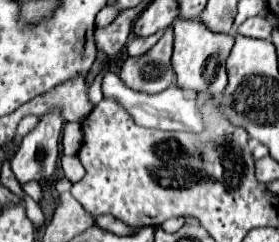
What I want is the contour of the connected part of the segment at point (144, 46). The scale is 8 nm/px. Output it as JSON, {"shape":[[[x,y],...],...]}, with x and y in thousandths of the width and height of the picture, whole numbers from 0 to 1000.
{"shape":[[[563,128],[563,136],[541,145],[541,153],[477,153],[477,161],[462,161],[462,178],[455,178],[455,219],[462,219],[470,236],[513,227],[520,211],[534,211],[534,202],[577,161],[577,145],[584,145],[584,128]]]}

